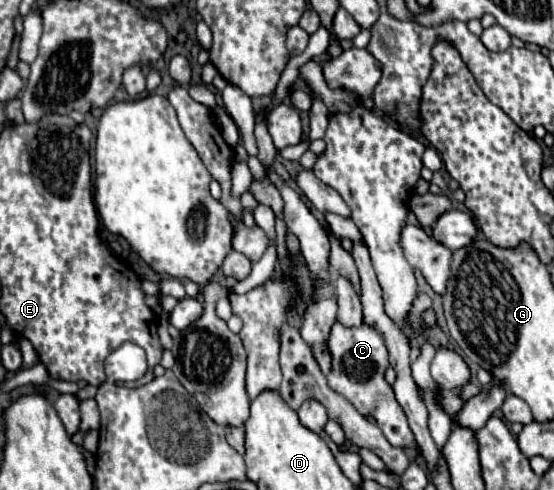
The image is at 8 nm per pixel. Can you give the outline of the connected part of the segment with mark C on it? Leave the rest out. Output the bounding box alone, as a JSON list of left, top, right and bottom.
[327,320,415,450]

